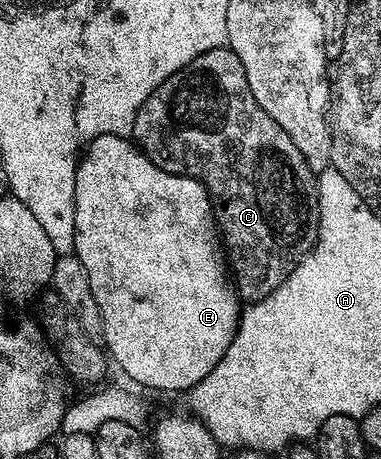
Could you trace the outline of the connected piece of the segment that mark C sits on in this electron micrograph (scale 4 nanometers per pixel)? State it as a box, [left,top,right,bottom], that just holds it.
[132,46,318,302]

